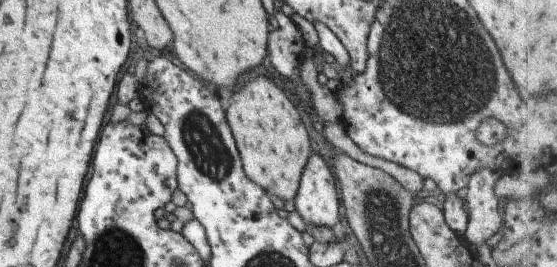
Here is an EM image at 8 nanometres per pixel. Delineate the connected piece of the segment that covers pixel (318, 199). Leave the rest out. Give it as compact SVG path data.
M324 151L309 156L294 198L295 209L307 225L336 228L340 221L338 184L325 159Z

